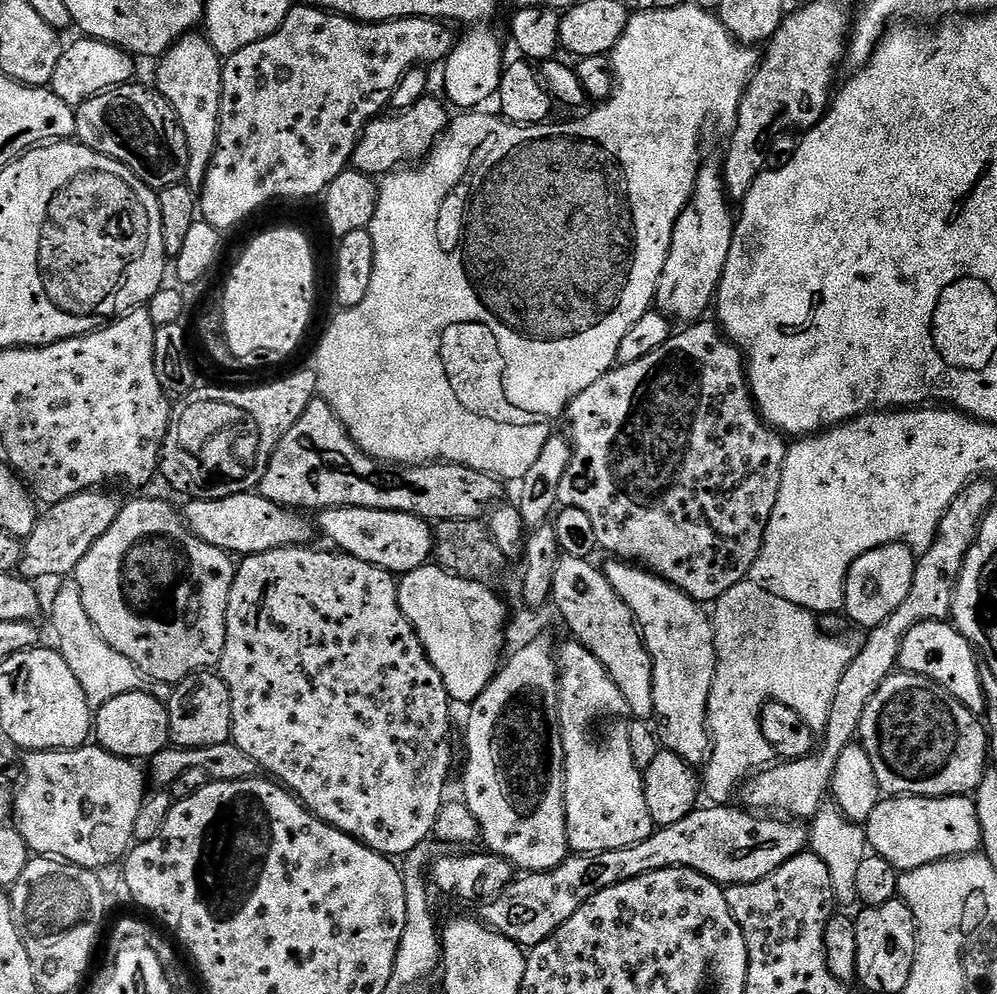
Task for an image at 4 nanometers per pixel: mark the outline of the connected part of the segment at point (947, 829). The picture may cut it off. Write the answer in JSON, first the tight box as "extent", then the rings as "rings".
{"extent":[866,796,981,874],"rings":[[[893,796],[881,799],[879,806],[866,821],[868,843],[877,856],[886,858],[890,866],[903,874],[918,866],[949,860],[952,856],[971,856],[981,847],[976,801],[966,796]]]}

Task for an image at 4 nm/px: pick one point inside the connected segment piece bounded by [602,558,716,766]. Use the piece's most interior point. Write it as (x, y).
(678, 635)

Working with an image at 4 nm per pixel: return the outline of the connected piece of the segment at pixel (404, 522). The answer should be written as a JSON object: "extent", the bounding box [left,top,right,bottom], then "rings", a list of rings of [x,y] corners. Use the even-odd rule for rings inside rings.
{"extent":[318,508,434,574],"rings":[[[325,508],[319,513],[318,528],[324,531],[329,545],[347,556],[370,562],[393,574],[413,572],[434,556],[434,528],[421,516],[373,508]]]}

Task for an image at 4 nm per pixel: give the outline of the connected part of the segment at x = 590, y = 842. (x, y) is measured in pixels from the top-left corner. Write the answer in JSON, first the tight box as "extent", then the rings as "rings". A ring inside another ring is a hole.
{"extent":[558,642,654,853],"rings":[[[569,642],[564,649],[558,652],[558,671],[560,673],[560,737],[564,751],[564,809],[566,810],[566,826],[568,827],[568,847],[573,853],[597,852],[598,850],[622,850],[622,846],[634,846],[646,838],[650,838],[654,825],[650,818],[650,810],[646,810],[646,794],[644,793],[644,778],[642,769],[634,762],[634,754],[630,750],[630,713],[626,706],[626,698],[622,698],[622,690],[610,678],[610,674],[602,666],[590,650],[581,644]]]}

